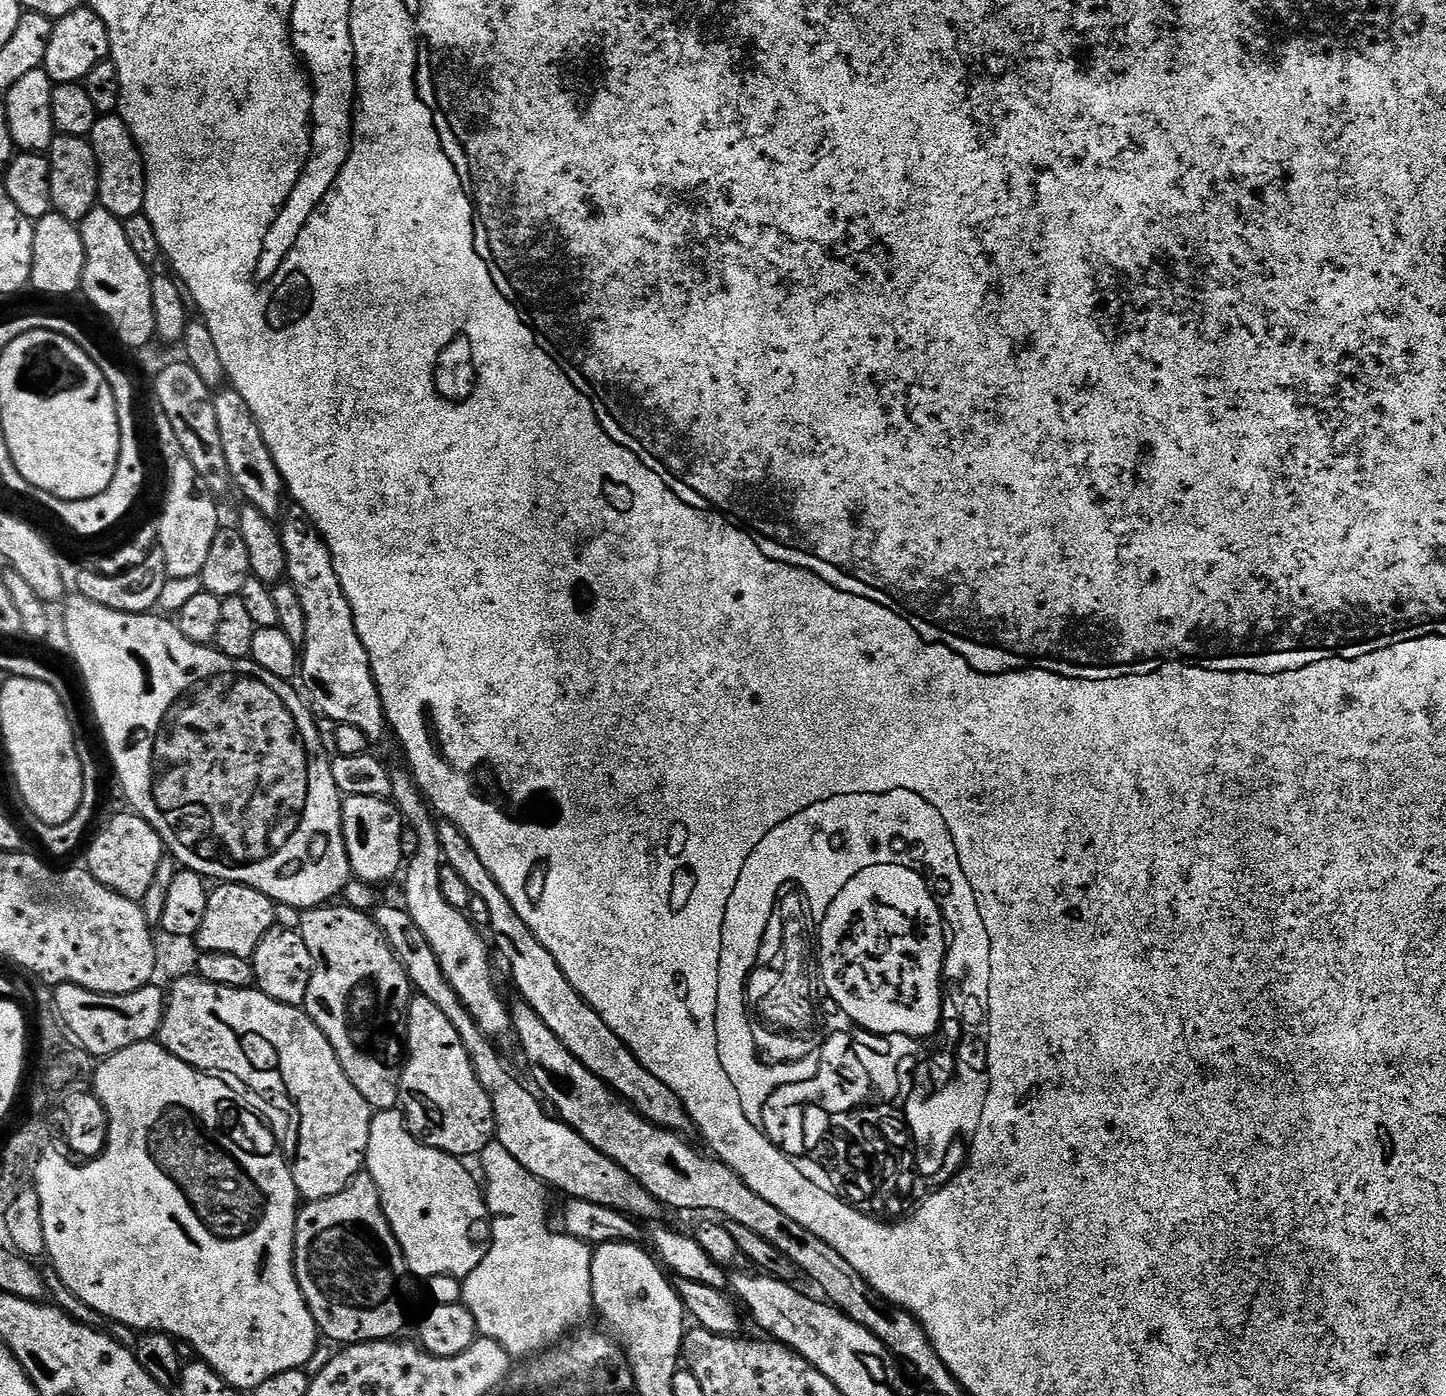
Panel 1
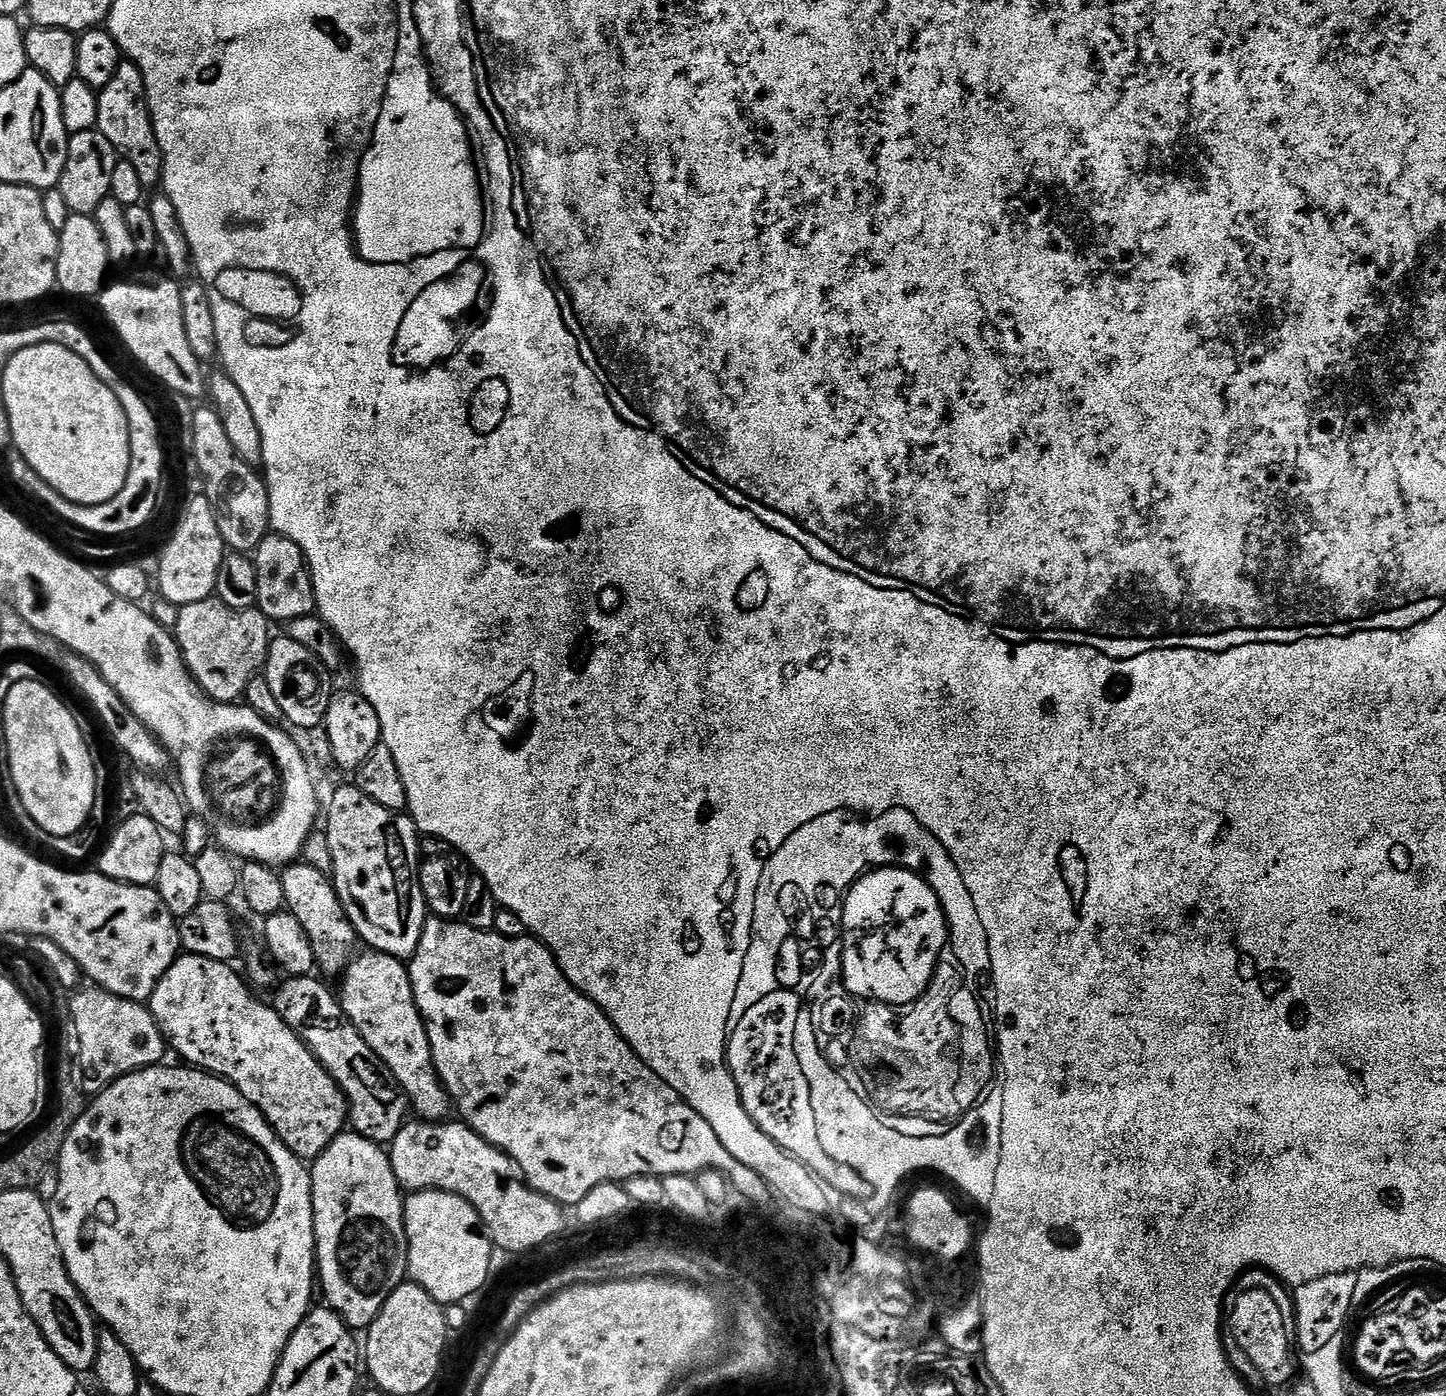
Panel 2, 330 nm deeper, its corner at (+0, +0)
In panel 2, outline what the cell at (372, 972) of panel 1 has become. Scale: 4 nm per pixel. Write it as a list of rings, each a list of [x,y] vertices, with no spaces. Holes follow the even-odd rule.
[[[293,862],[283,869],[282,887],[286,890],[287,911],[292,912],[298,922],[302,922],[302,930],[306,930],[310,946],[314,946],[317,969],[321,973],[324,971],[325,977],[339,977],[357,955],[358,937],[355,926],[338,898],[335,883],[322,870],[303,862]]]

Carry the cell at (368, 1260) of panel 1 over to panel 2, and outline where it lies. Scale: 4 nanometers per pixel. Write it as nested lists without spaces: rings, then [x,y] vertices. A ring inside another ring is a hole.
[[[345,1130],[326,1146],[326,1150],[311,1165],[312,1173],[312,1209],[314,1210],[314,1234],[316,1235],[316,1266],[318,1269],[318,1284],[324,1287],[324,1296],[327,1307],[338,1313],[353,1330],[366,1330],[378,1318],[386,1298],[394,1294],[399,1284],[405,1283],[408,1276],[408,1239],[406,1238],[406,1226],[404,1225],[405,1193],[402,1191],[398,1178],[394,1178],[392,1169],[392,1157],[381,1145],[375,1144],[365,1136],[359,1136],[355,1130]]]

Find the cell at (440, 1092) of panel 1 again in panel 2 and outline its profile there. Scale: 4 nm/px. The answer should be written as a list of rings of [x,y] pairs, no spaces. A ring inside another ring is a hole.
[[[364,950],[344,969],[340,982],[338,999],[342,1010],[358,1034],[362,1034],[366,1046],[370,1046],[370,1050],[382,1058],[390,1074],[394,1074],[408,1097],[411,1111],[415,1115],[417,1112],[420,1115],[417,1117],[424,1122],[447,1121],[448,1111],[451,1113],[454,1105],[432,1064],[428,1026],[416,1005],[408,964],[398,956]]]

